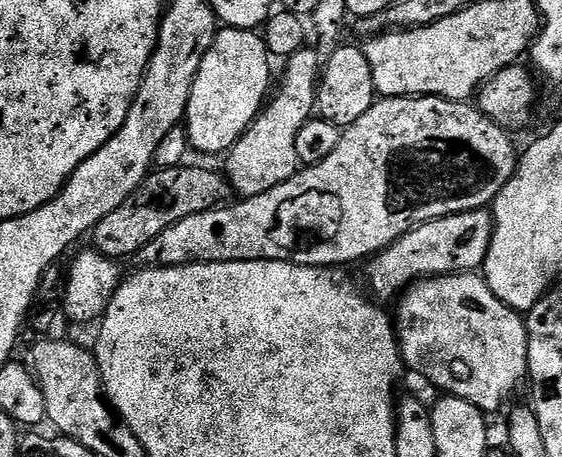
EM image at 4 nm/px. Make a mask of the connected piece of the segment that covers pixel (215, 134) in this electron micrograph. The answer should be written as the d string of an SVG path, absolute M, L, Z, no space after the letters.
M220 27L215 41L197 70L187 103L185 127L192 149L226 153L243 137L259 115L273 88L272 57L258 31L249 28Z

